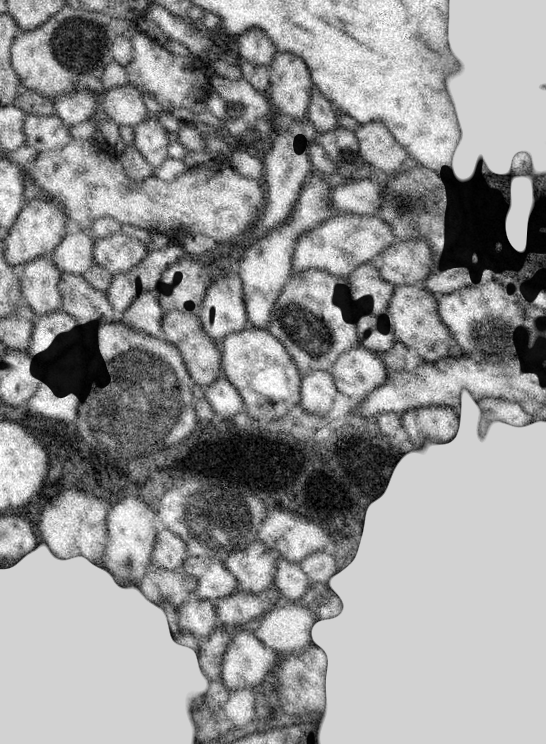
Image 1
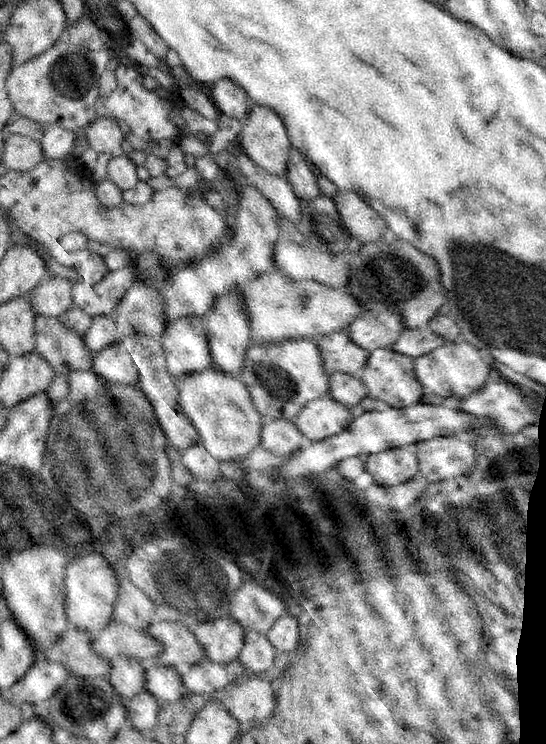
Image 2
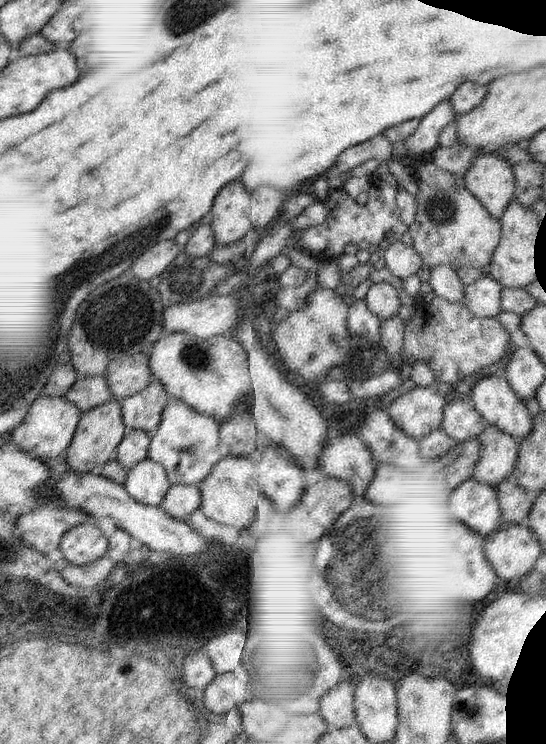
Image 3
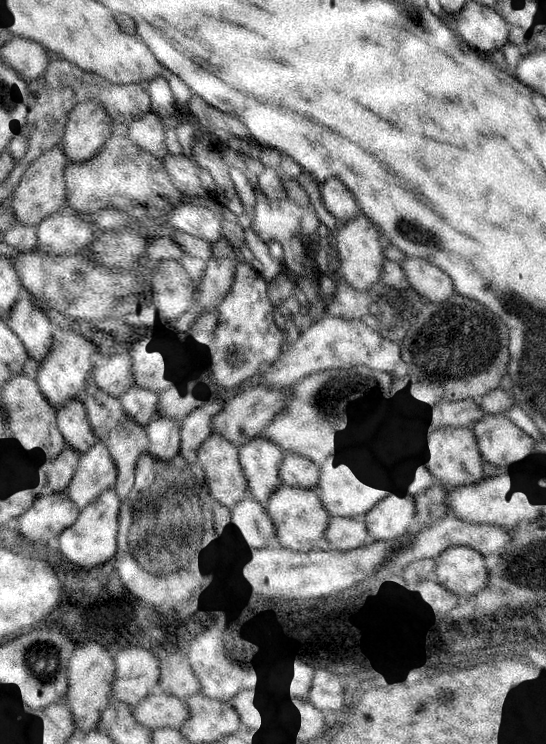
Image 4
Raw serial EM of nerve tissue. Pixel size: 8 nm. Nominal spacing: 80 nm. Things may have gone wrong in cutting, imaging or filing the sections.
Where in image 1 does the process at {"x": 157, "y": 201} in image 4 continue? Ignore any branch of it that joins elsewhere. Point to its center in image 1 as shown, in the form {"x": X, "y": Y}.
{"x": 72, "y": 50}

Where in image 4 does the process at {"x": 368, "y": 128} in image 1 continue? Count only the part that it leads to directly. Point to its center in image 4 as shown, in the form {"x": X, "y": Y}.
{"x": 430, "y": 282}

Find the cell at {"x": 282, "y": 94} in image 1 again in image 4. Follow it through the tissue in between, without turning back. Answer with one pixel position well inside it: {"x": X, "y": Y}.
{"x": 361, "y": 258}

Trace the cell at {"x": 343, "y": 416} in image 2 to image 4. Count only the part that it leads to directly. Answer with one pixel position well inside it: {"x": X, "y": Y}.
{"x": 392, "y": 517}

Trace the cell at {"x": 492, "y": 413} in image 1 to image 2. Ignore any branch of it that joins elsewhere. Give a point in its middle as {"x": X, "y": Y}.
{"x": 442, "y": 458}

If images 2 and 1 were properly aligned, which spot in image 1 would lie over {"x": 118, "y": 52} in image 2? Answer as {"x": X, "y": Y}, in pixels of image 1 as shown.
{"x": 130, "y": 20}

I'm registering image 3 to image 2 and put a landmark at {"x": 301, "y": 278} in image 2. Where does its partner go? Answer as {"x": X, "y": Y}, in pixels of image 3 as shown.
{"x": 194, "y": 328}

